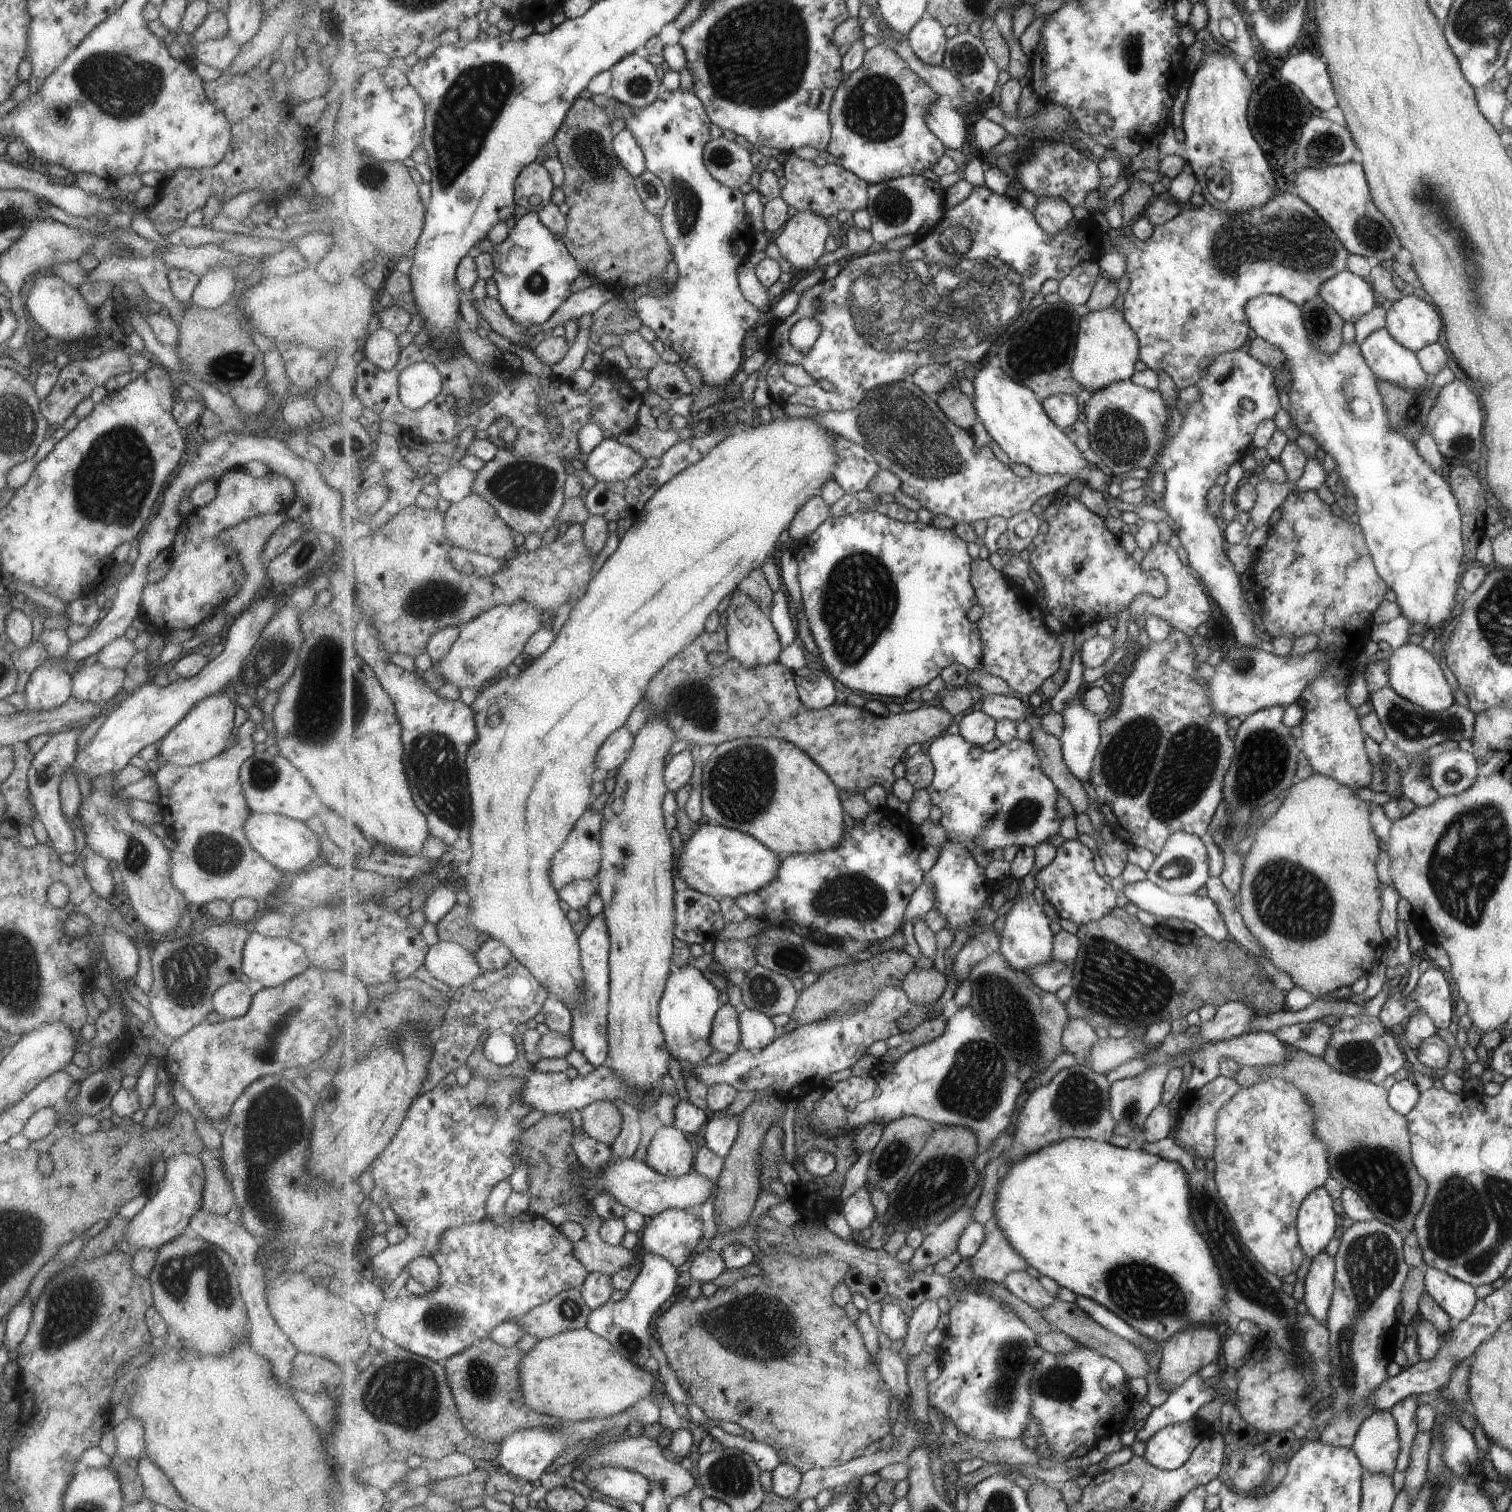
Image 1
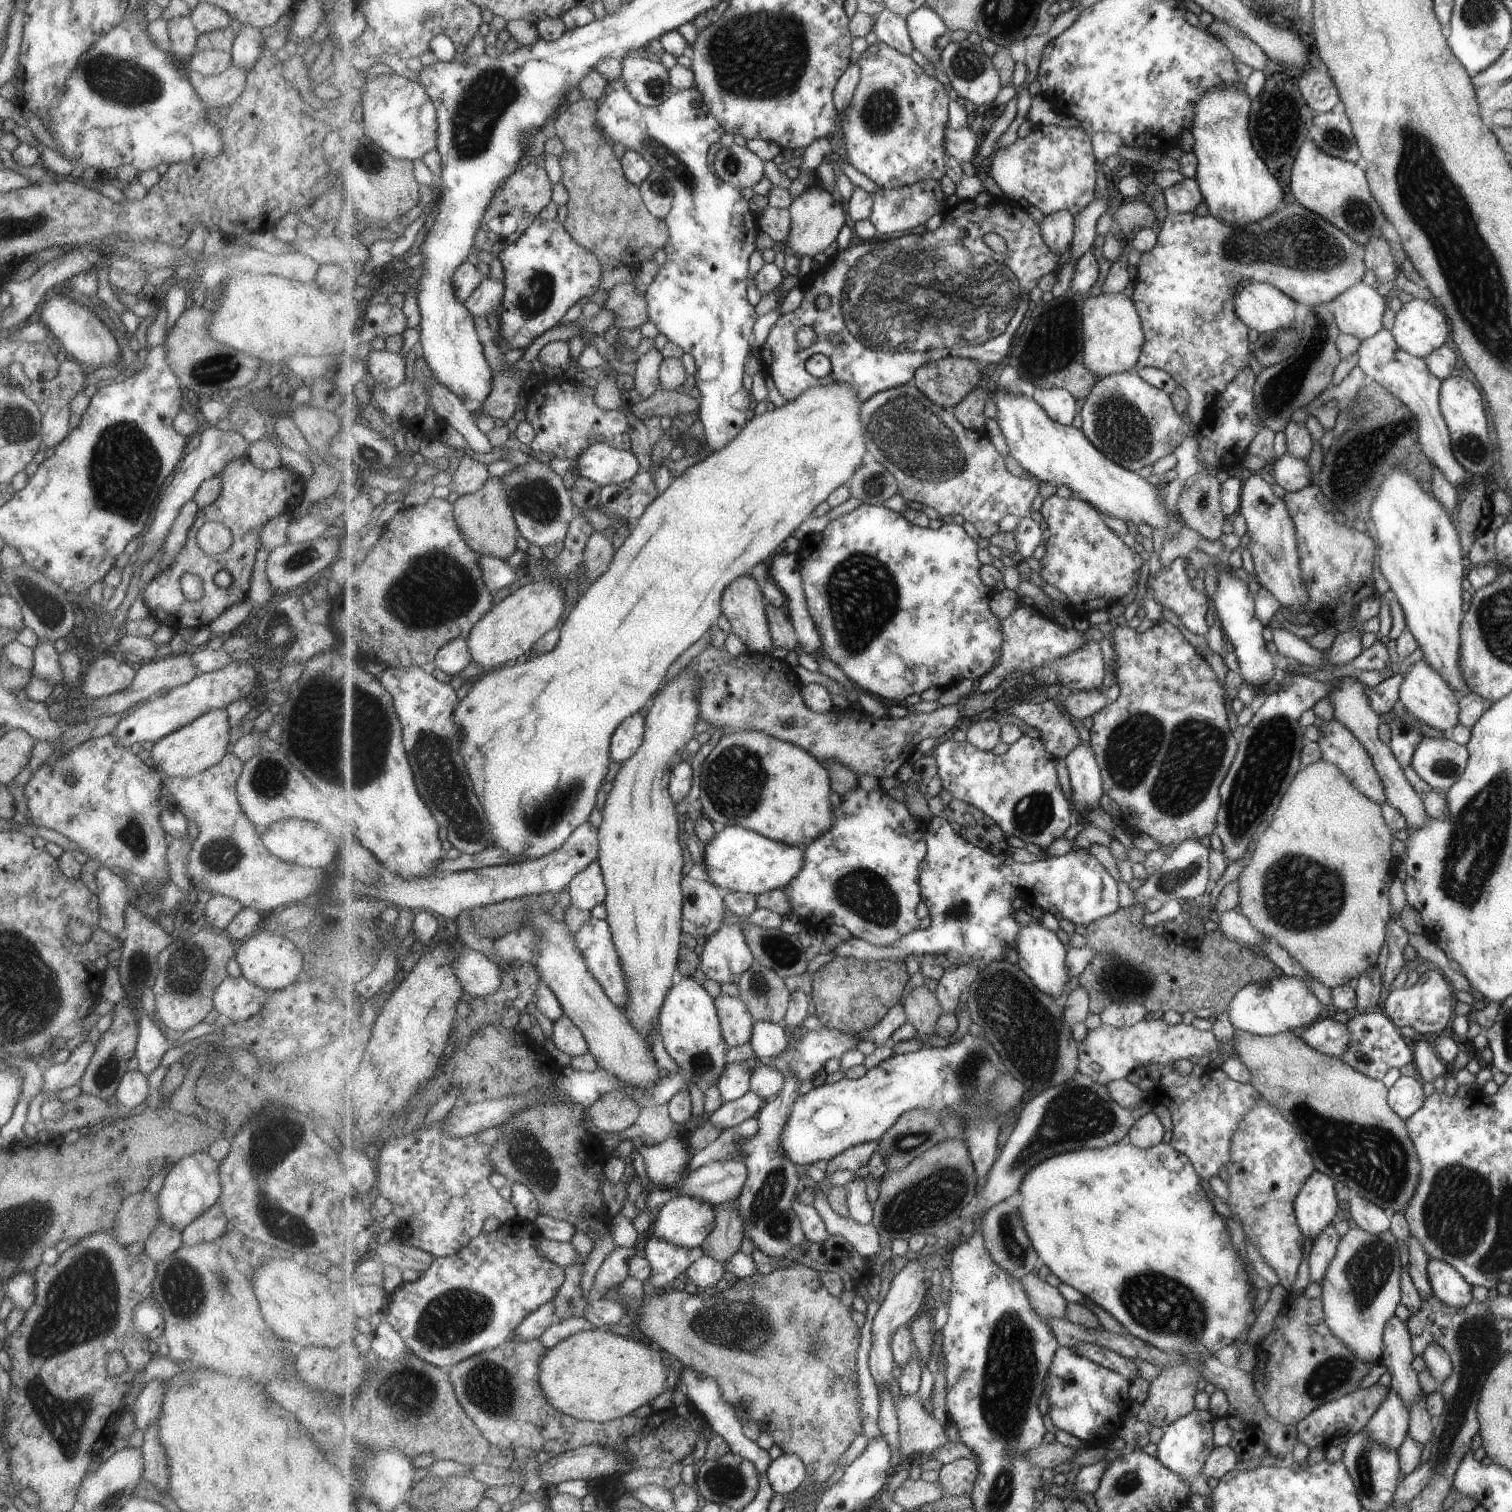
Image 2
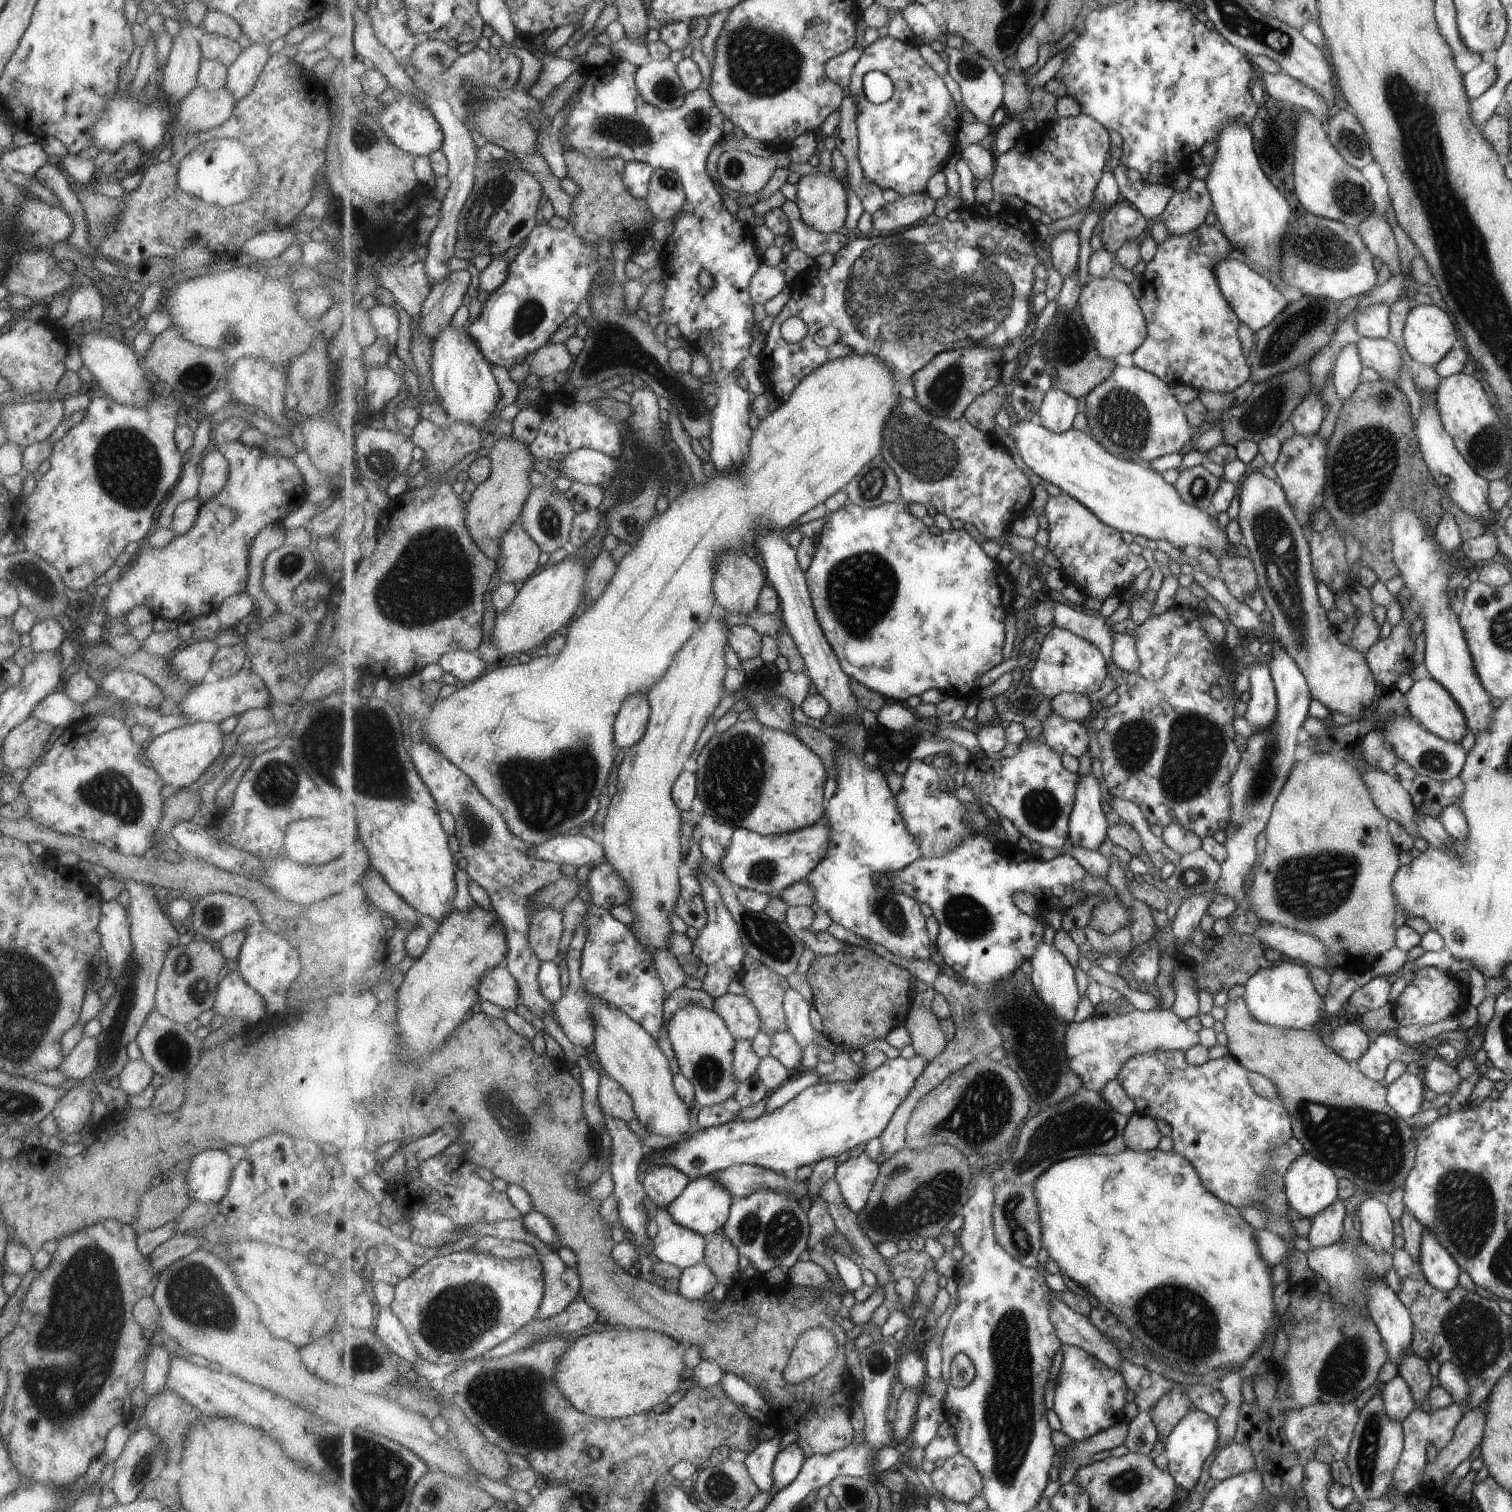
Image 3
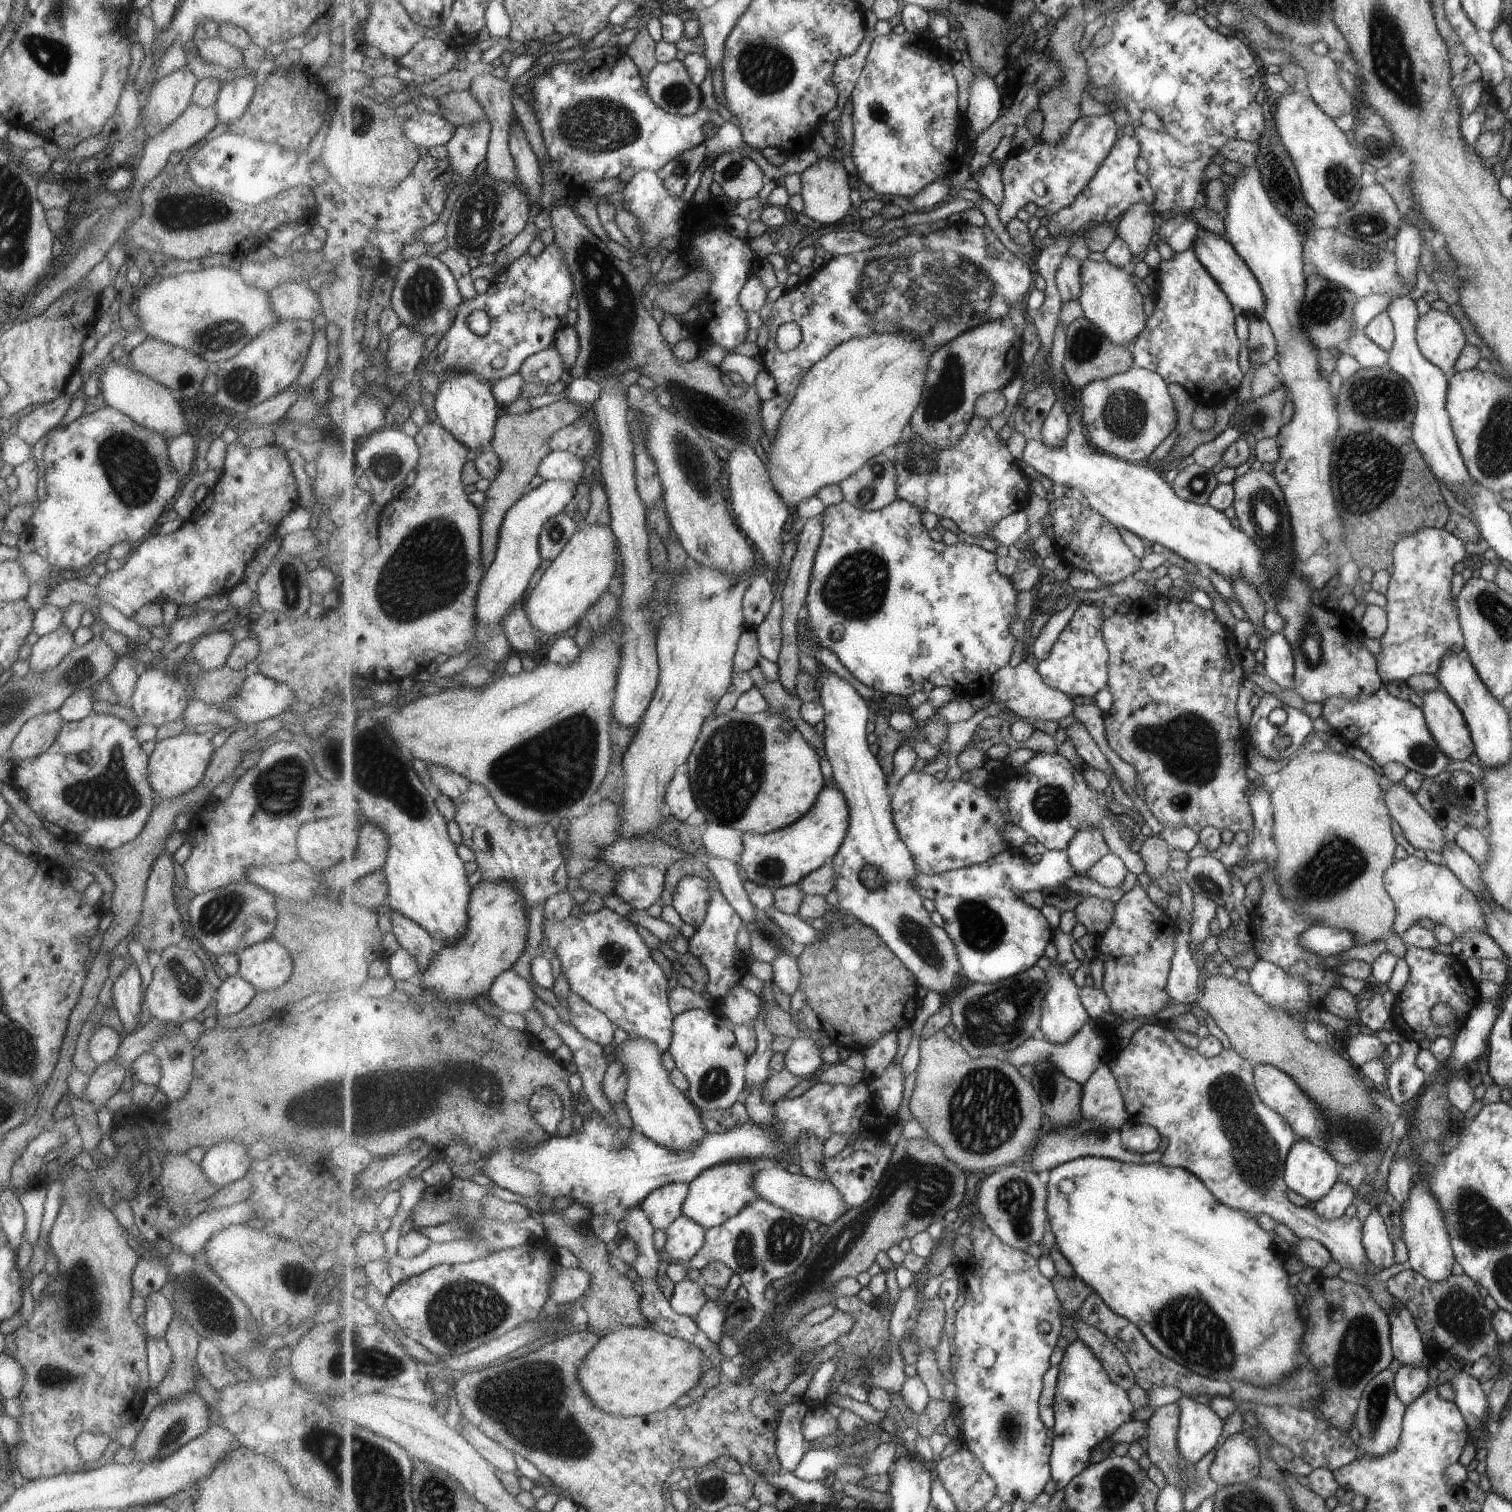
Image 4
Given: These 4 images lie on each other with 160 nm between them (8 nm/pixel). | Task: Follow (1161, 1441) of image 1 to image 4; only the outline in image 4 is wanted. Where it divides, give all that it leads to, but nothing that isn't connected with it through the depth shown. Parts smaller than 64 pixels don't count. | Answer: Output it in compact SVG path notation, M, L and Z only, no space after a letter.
M1182 1395L1176 1400L1179 1409L1178 1448L1186 1465L1194 1465L1215 1448L1224 1421L1209 1406Z

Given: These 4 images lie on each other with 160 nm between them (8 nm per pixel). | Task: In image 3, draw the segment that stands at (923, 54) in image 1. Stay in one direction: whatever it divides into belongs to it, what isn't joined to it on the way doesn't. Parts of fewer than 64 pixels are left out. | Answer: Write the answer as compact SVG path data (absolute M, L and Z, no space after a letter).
M917 2L908 4L901 14L911 26L915 36L921 43L930 44L933 40L937 40L940 35L945 32L940 31L940 26L935 22L935 18L931 16L931 12L927 10L927 6Z

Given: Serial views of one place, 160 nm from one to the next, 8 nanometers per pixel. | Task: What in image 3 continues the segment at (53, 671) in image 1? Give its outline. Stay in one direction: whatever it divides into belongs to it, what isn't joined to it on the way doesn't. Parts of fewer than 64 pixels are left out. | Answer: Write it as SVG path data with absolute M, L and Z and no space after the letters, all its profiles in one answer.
M49 617L36 620L28 630L33 652L55 651L61 644L65 633L65 622Z

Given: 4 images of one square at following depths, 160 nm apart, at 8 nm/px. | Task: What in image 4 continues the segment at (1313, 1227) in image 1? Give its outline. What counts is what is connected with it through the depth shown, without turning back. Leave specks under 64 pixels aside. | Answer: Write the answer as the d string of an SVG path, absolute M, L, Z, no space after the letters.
M1296 1138L1286 1156L1286 1187L1303 1196L1307 1202L1317 1202L1337 1180L1337 1161L1312 1140Z

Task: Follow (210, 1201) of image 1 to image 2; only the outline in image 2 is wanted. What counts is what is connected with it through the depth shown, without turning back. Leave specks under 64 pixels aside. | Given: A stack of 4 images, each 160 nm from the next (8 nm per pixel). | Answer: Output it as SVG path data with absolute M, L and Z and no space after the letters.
M213 1204L201 1216L198 1216L185 1228L182 1228L182 1244L193 1246L201 1243L215 1242L225 1232L227 1221L218 1204Z

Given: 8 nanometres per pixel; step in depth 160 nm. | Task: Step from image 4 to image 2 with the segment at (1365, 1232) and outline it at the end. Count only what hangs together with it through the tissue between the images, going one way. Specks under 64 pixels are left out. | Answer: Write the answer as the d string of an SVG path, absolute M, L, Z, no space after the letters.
M1360 1195L1348 1199L1350 1218L1355 1224L1368 1233L1379 1234L1389 1229L1390 1217L1375 1203L1365 1200Z

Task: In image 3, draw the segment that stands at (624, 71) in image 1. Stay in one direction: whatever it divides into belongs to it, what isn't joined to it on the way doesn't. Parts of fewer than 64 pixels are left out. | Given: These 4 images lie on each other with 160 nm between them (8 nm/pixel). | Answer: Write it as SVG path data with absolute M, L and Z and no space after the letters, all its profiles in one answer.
M652 59L636 72L639 92L643 98L660 109L676 109L686 102L687 87L683 84L678 64L671 60Z

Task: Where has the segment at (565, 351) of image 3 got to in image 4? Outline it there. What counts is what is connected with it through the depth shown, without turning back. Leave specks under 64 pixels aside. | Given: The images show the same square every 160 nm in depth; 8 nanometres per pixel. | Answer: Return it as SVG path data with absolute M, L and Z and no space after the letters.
M548 348L527 358L520 368L526 382L549 385L557 382L565 372L561 354L555 348Z

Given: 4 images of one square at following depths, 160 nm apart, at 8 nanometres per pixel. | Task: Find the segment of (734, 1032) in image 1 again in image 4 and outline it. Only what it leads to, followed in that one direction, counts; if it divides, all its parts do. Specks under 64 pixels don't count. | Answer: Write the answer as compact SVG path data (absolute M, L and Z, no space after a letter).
M741 985L734 986L719 1003L722 1016L730 1020L734 1026L742 1024L754 1026L763 1007L761 996Z

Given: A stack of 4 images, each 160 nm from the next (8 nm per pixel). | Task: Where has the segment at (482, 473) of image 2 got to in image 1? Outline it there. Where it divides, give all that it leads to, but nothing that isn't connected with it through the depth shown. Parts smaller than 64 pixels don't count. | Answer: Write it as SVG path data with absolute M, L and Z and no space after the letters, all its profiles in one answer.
M458 462L445 471L436 483L439 497L453 504L467 498L473 490L478 472L465 468Z

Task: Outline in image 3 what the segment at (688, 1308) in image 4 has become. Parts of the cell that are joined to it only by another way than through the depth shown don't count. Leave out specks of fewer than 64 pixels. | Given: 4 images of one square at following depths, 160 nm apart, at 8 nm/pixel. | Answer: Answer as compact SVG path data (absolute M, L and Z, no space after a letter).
M701 1263L686 1268L679 1278L679 1292L688 1299L701 1299L709 1294L718 1282L718 1276Z

